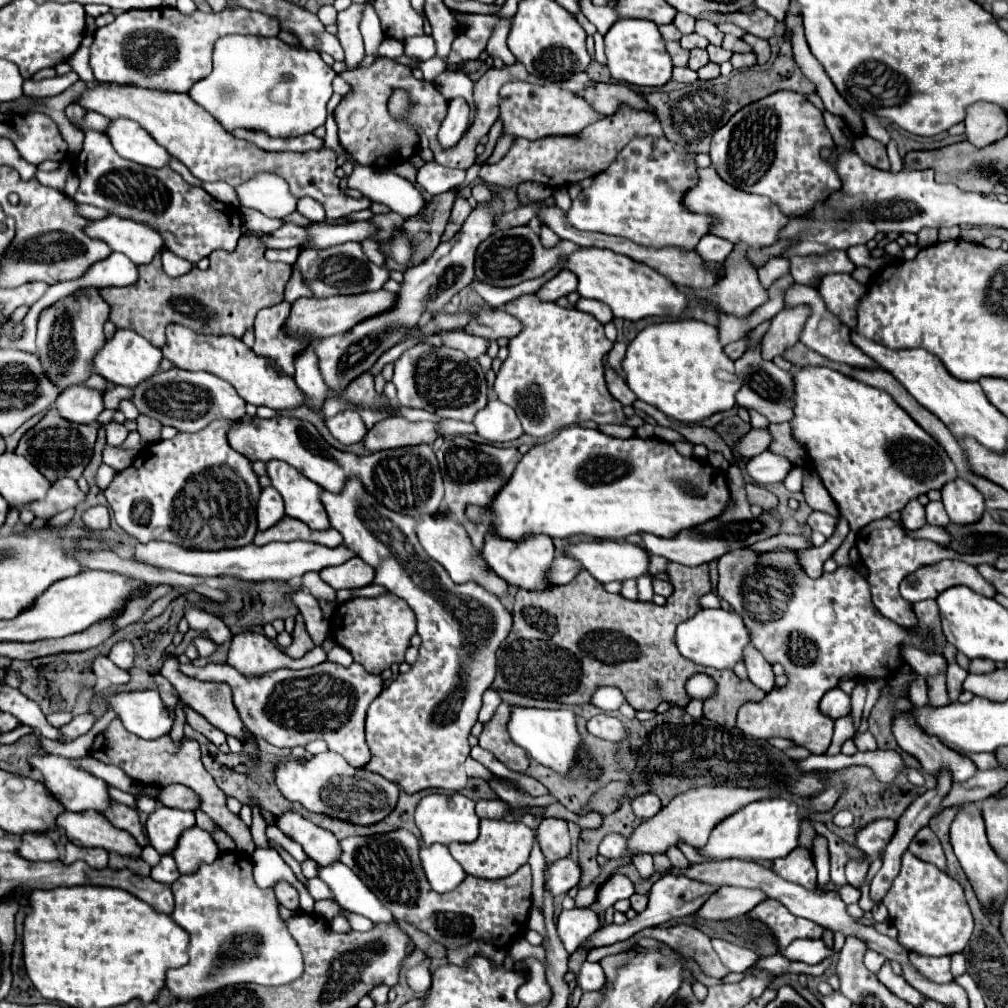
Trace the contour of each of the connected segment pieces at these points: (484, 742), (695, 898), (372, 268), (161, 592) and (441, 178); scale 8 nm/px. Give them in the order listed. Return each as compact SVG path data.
M500 704L496 714L490 722L484 724L480 738L480 746L488 752L492 752L504 766L508 766L514 772L526 772L530 760L526 756L526 750L514 744L508 736L508 720L510 720L510 706Z
M668 874L668 876L662 876L658 882L652 884L652 892L648 896L648 906L644 912L636 914L636 918L624 922L622 926L616 926L616 924L606 924L604 928L600 928L598 932L594 932L588 940L584 940L580 944L580 948L584 948L586 952L590 952L592 948L600 948L600 946L610 946L610 944L616 944L616 942L622 942L622 940L628 940L632 938L634 934L638 934L640 930L644 928L652 928L652 926L658 926L658 924L664 924L668 920L678 920L678 918L688 918L692 914L696 914L702 904L714 894L718 892L720 886L716 884L706 884L706 882L698 882L698 880L692 880L692 878L686 878L684 874Z
M358 242L332 246L332 248L312 248L306 250L312 252L312 258L302 254L302 272L312 274L312 278L304 278L306 286L312 290L314 298L328 298L328 296L340 296L340 294L364 294L370 290L380 290L384 282L390 278L390 272L386 268L380 268L368 260L368 256L362 252L362 246Z
M159 585L144 598L136 598L136 600L130 601L124 613L117 619L115 631L136 622L157 599L167 595L170 591L170 586Z
M426 162L418 170L418 184L432 196L438 196L442 192L452 190L454 186L462 184L464 178L466 178L466 172L452 170L452 168L442 168L436 162Z

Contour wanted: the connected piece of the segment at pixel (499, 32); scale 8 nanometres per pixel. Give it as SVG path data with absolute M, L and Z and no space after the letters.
M508 18L500 20L500 22L494 26L494 30L492 30L492 36L490 36L490 40L488 40L486 52L488 52L490 56L502 58L504 64L514 64L516 58L514 58L514 54L512 54L512 52L508 50L508 46L506 46L508 30L510 30L510 20L508 20Z

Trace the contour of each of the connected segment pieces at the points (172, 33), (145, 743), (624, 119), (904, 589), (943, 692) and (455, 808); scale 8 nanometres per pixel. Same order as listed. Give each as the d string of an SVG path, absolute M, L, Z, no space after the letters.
M154 8L154 10L128 10L104 28L94 32L94 44L90 46L90 68L94 72L96 82L116 82L128 86L150 88L158 92L188 92L196 80L206 78L212 68L212 48L214 42L228 34L252 34L252 36L278 36L280 22L274 16L252 12L252 10L230 10L226 8L220 14L214 12L192 12L182 14L176 8Z
M114 718L104 732L96 734L92 750L90 750L90 756L98 758L104 764L118 766L134 782L142 782L142 786L148 784L148 786L164 788L168 784L182 784L182 786L194 790L198 800L200 800L198 810L208 814L216 824L222 824L222 828L226 828L226 832L230 832L230 836L234 836L234 842L238 844L240 852L250 856L256 850L248 826L228 810L226 794L218 788L215 780L204 768L201 753L198 752L198 744L194 744L192 740L184 742L182 748L176 748L170 736L162 736L158 740L142 740L142 738L138 738L134 734L128 734L126 728L122 726L122 722L118 718Z
M622 106L618 114L606 116L604 120L590 124L590 128L586 128L580 136L552 136L534 142L522 138L514 140L508 154L500 162L484 164L480 168L480 180L484 180L490 188L516 188L522 182L538 182L550 188L560 188L564 184L580 182L584 178L592 178L604 172L632 138L648 134L664 136L658 118L654 114Z
M942 560L942 564L920 568L900 584L900 594L910 602L920 602L938 598L940 592L952 586L968 586L986 598L994 598L998 594L996 588L984 580L974 566L960 560Z
M936 674L936 676L928 676L928 700L932 708L940 708L940 706L948 706L952 700L948 698L948 690L946 690L946 676L944 674Z
M442 792L428 794L420 800L416 808L416 826L422 832L424 846L432 844L450 844L450 842L474 842L478 838L478 816L474 812L474 802L460 792Z

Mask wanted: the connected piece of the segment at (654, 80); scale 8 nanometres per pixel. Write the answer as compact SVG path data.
M620 18L604 36L608 70L620 82L636 86L664 86L672 80L672 58L664 46L664 38L658 32L658 26L650 20L638 18Z

